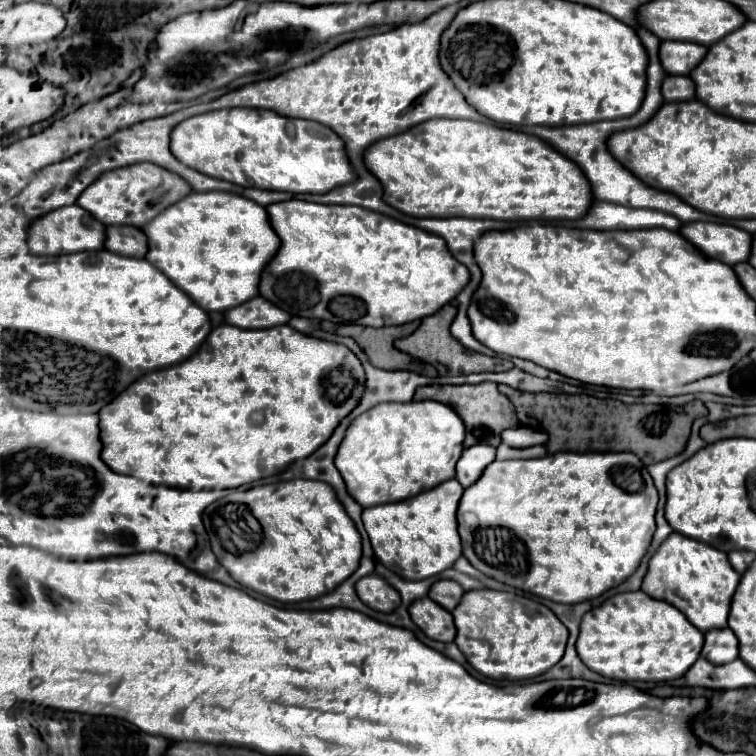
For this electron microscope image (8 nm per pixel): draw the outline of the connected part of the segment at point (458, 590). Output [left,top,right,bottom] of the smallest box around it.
[429,580,463,610]

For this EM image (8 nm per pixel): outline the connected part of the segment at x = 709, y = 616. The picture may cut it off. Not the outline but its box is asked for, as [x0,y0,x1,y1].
[641,532,741,632]

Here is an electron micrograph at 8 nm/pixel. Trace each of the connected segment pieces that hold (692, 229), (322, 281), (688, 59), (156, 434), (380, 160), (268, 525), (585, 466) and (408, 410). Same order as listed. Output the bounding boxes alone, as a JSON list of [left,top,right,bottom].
[[679,222,753,266],[259,200,471,326],[659,42,707,74],[99,324,365,490],[367,120,593,220],[203,478,361,604],[459,452,657,604],[335,400,465,508]]

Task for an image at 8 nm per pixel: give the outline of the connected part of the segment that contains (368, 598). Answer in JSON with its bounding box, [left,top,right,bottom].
[355,574,401,612]

